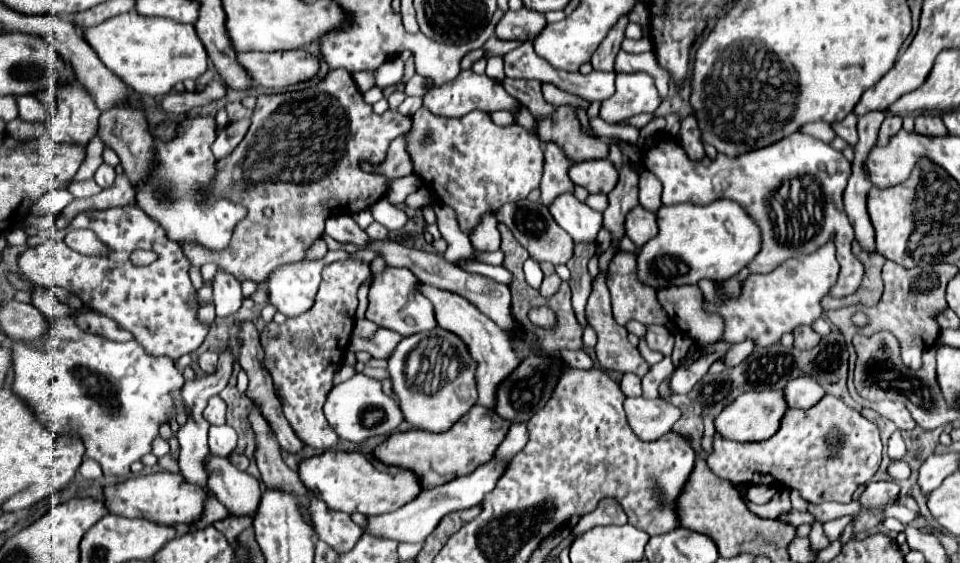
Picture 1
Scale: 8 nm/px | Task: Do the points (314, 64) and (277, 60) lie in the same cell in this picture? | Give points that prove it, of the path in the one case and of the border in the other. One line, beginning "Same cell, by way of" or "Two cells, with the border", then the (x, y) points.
Same cell, by way of (277, 61)

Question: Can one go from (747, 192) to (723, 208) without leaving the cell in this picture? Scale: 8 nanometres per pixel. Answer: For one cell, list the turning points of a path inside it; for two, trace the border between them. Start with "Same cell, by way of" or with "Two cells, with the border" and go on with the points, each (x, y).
Two cells, with the border (684, 204), (693, 203), (699, 205), (712, 203), (716, 199), (733, 199), (744, 207), (751, 215), (751, 218), (755, 219), (761, 231)

